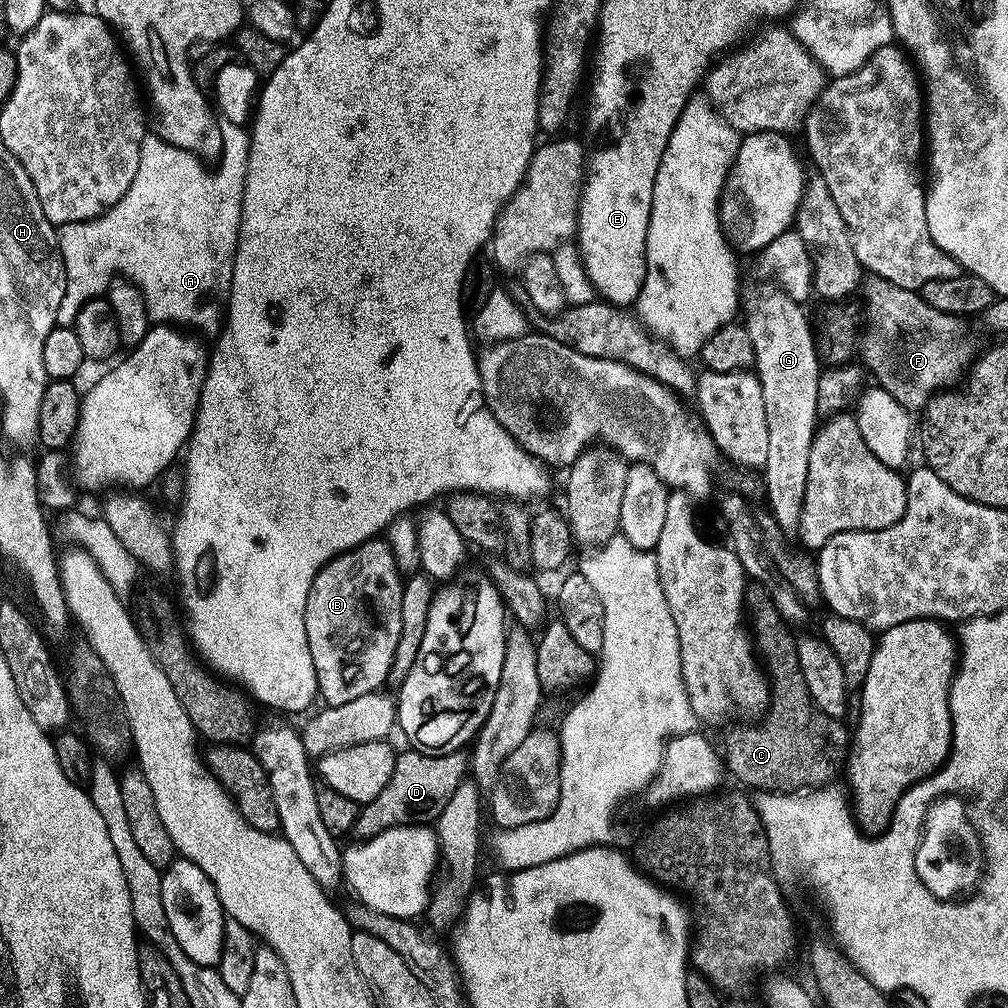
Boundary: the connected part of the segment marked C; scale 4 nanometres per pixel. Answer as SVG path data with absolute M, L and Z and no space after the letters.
M751 583L744 591L744 604L750 621L750 630L753 645L759 656L761 665L770 681L768 709L758 722L747 723L746 728L727 729L728 737L724 740L722 760L732 771L736 780L745 784L743 787L756 788L765 792L798 792L801 790L816 790L827 785L828 780L836 772L836 767L841 767L846 756L846 749L850 744L849 729L844 729L840 722L833 717L826 716L817 711L809 697L806 680L802 675L798 663L795 635L791 635L789 625L781 618L766 589L759 583Z

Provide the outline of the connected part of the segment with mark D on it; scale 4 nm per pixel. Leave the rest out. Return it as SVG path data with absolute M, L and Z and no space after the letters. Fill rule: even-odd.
M406 748L396 755L394 771L381 794L363 805L355 820L353 835L360 840L372 839L387 829L406 824L425 825L438 819L458 784L470 770L470 758L465 751L427 753Z

